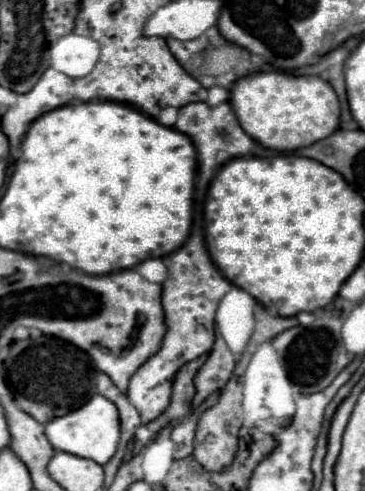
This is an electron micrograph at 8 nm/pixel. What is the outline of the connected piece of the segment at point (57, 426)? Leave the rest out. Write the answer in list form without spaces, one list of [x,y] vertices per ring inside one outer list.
[[[95,394],[79,410],[73,410],[73,412],[49,422],[45,426],[45,436],[55,450],[69,452],[69,454],[75,454],[75,456],[81,456],[81,458],[89,458],[89,460],[95,460],[97,464],[105,464],[115,454],[117,442],[119,442],[117,408],[115,408],[113,402],[103,398],[101,394]]]

